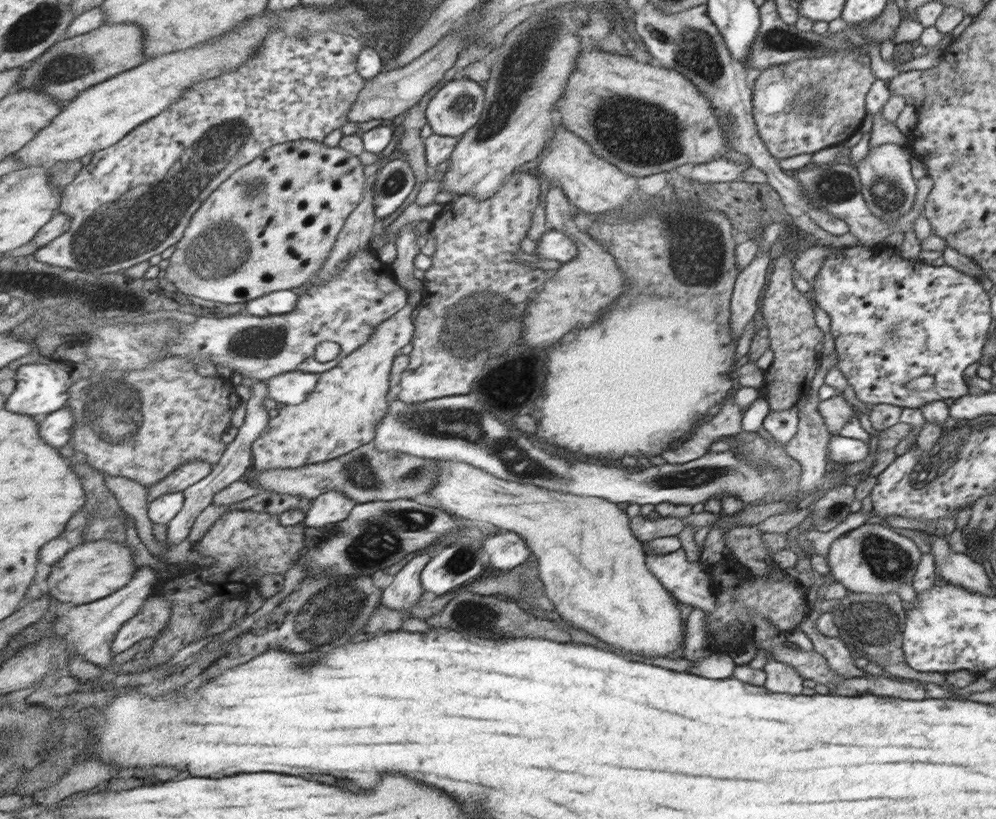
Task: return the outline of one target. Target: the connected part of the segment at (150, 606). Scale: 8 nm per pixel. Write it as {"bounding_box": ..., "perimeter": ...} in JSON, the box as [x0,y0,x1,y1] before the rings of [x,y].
{"bounding_box":[113,595,171,655],"perimeter":[[[150,595],[139,615],[129,620],[117,633],[113,641],[113,655],[129,650],[145,638],[151,639],[167,627],[171,619],[171,604],[161,596]]]}

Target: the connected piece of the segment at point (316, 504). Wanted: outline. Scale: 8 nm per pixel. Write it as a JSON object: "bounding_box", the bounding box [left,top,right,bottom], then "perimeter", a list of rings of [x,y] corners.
{"bounding_box":[304,491,357,527],"perimeter":[[[325,491],[312,500],[312,507],[306,513],[304,522],[307,527],[326,527],[347,519],[357,505],[347,493]]]}

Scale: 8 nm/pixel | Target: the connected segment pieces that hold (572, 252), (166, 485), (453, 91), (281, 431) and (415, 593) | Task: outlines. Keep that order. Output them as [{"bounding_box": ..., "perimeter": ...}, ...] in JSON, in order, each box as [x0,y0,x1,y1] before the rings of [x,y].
[{"bounding_box":[535,228,579,265],"perimeter":[[[553,228],[546,230],[536,242],[535,257],[537,254],[539,261],[553,260],[563,265],[572,261],[576,257],[577,252],[579,252],[576,243],[573,242],[569,235]]]},{"bounding_box":[148,460,213,502],"perimeter":[[[194,460],[180,466],[176,472],[169,474],[163,481],[159,481],[149,489],[148,502],[153,502],[164,494],[187,490],[190,486],[209,476],[213,469],[212,464],[204,460]]]},{"bounding_box":[426,79,484,138],"perimeter":[[[470,79],[452,80],[437,88],[426,110],[427,121],[434,134],[461,138],[480,120],[484,110],[484,89]]]},{"bounding_box":[252,303,416,469],"perimeter":[[[409,303],[403,310],[399,310],[397,314],[393,314],[391,318],[375,326],[375,332],[363,346],[359,346],[335,368],[319,373],[317,388],[305,403],[278,407],[278,415],[270,419],[268,427],[253,443],[252,455],[256,469],[291,469],[301,468],[307,464],[324,463],[372,442],[376,437],[377,423],[388,413],[390,407],[387,394],[395,390],[391,387],[391,380],[389,380],[394,362],[400,356],[399,350],[412,343],[416,332],[415,319],[411,318],[415,307],[416,305]]]},{"bounding_box":[382,549,433,610],"perimeter":[[[427,549],[423,554],[413,557],[384,589],[382,604],[391,610],[411,610],[413,606],[417,606],[424,591],[422,572],[433,557]]]}]

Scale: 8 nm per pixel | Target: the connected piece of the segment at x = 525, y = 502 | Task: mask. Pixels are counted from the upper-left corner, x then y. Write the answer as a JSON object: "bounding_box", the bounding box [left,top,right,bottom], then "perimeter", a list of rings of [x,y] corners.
{"bounding_box":[427,460,683,658],"perimeter":[[[437,460],[440,475],[427,495],[434,497],[451,514],[475,522],[489,522],[497,528],[517,533],[535,557],[544,593],[554,610],[579,631],[609,644],[613,652],[631,652],[643,658],[663,658],[683,642],[683,622],[670,592],[663,592],[657,578],[643,564],[641,544],[632,533],[627,518],[613,502],[604,498],[575,496],[568,492],[541,490],[530,484],[517,484],[495,478],[470,464]]]}

